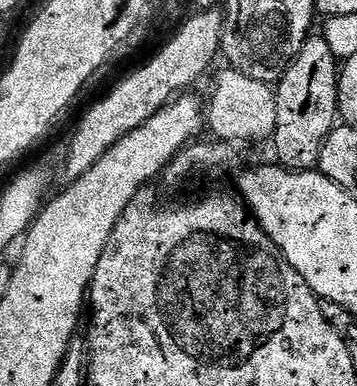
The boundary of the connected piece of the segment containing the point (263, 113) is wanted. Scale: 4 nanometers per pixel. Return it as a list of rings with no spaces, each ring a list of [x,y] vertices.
[[[231,68],[216,78],[216,91],[212,94],[212,103],[206,106],[206,126],[213,130],[215,137],[225,144],[232,142],[264,142],[273,137],[278,124],[278,104],[276,91],[262,80],[254,80],[254,76],[246,76]]]

